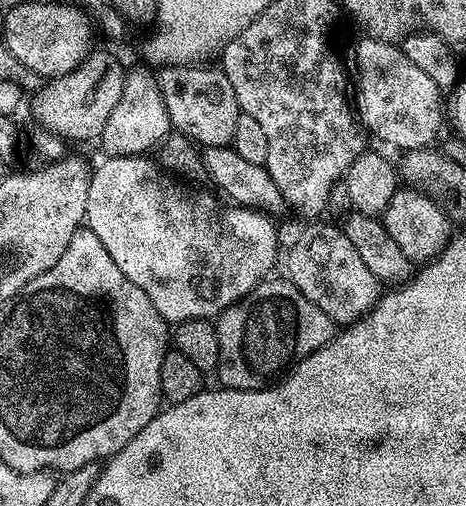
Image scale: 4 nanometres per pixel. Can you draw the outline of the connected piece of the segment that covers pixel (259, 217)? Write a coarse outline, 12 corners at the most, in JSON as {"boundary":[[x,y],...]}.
{"boundary":[[105,157],[84,213],[165,322],[276,266],[267,213]]}

